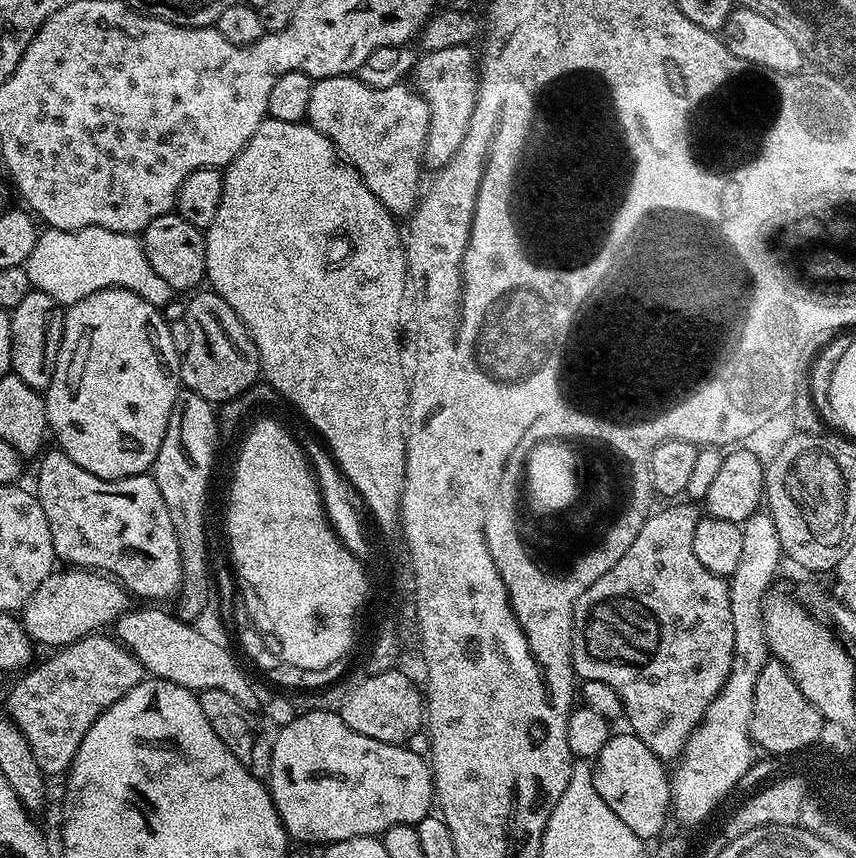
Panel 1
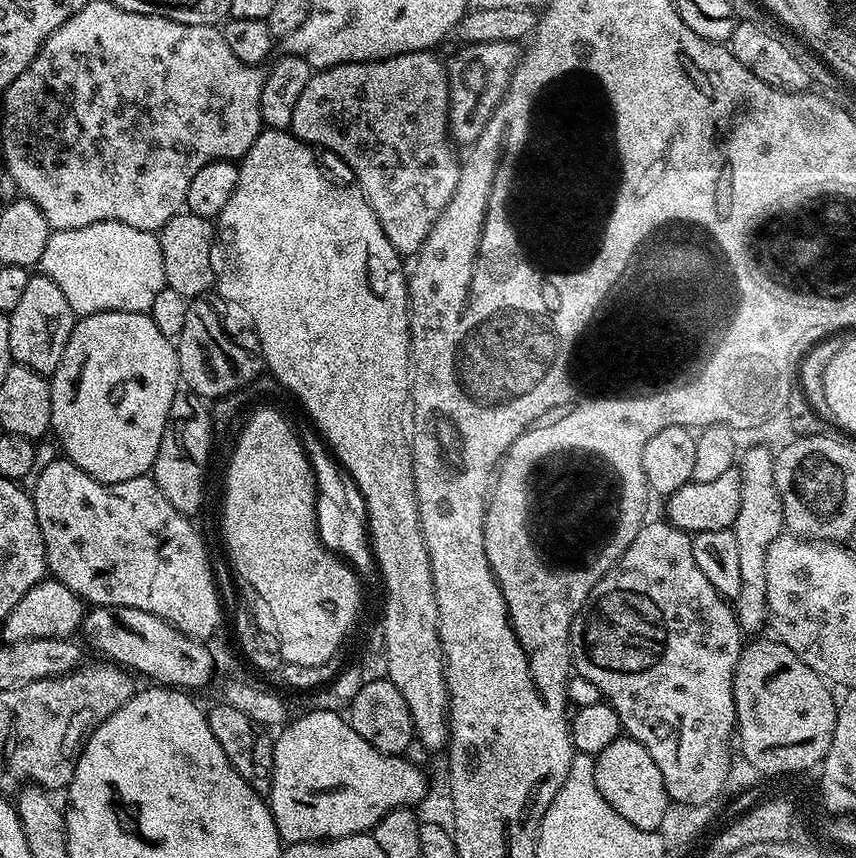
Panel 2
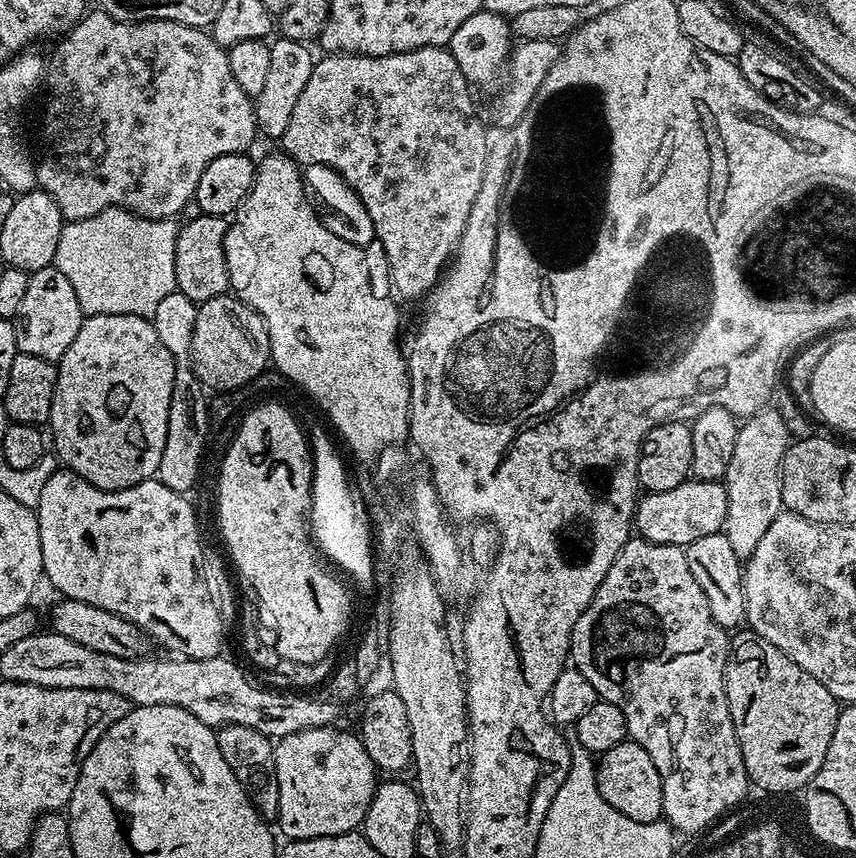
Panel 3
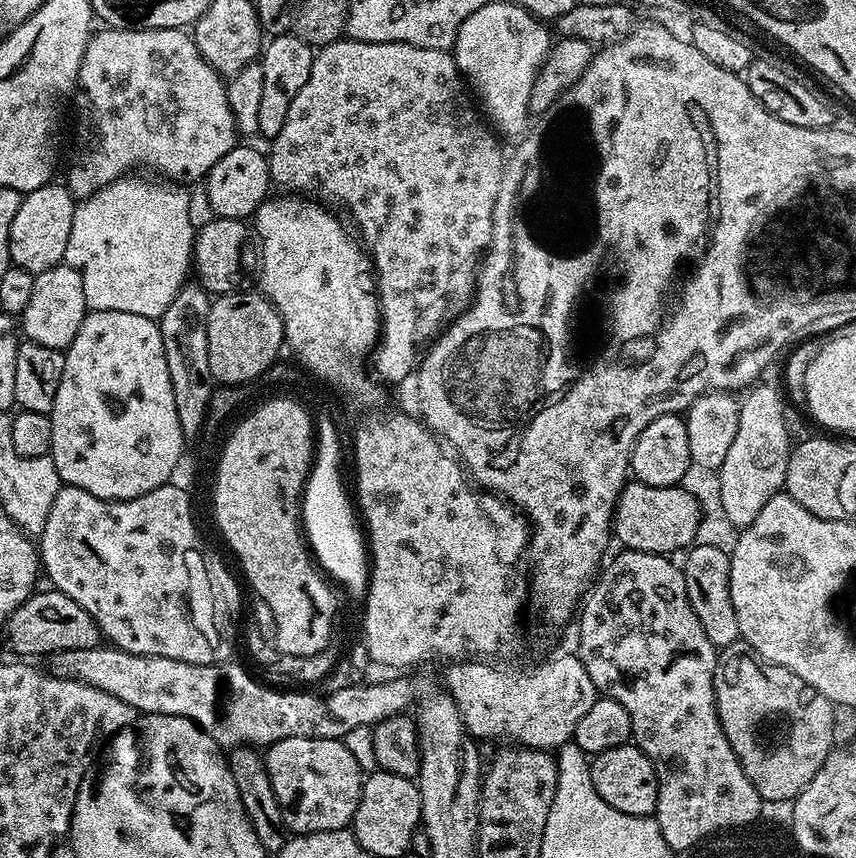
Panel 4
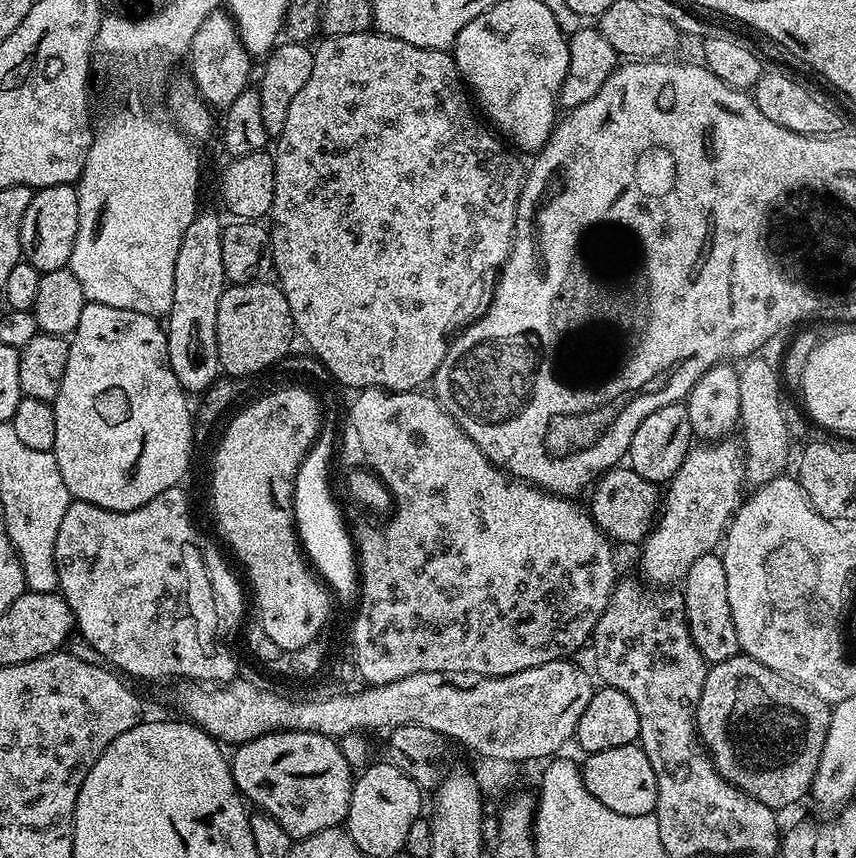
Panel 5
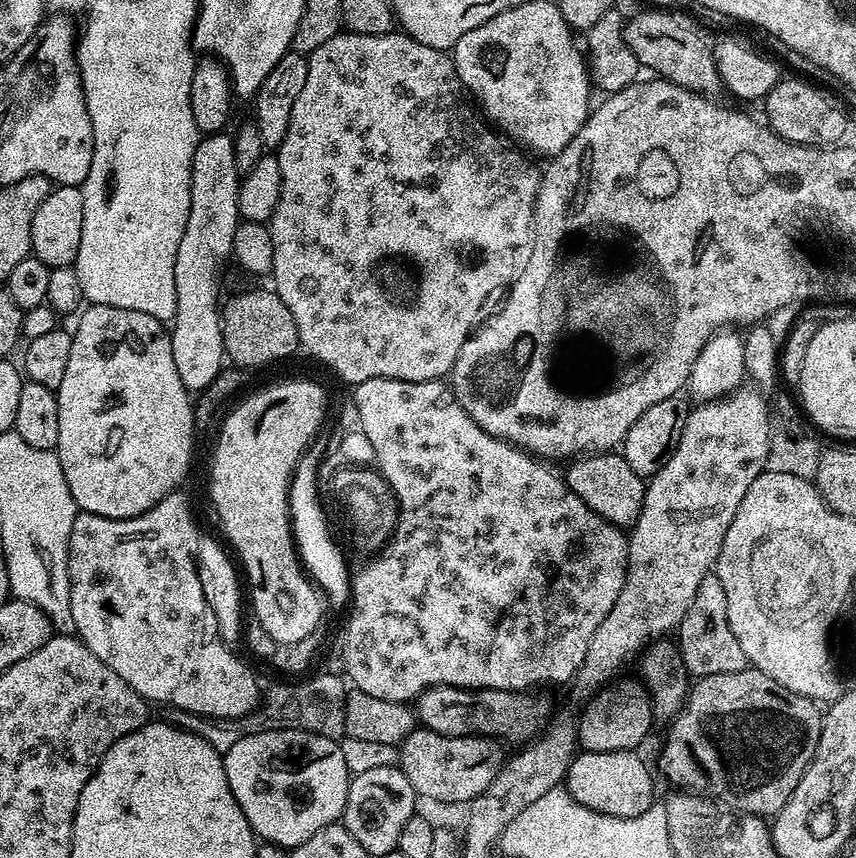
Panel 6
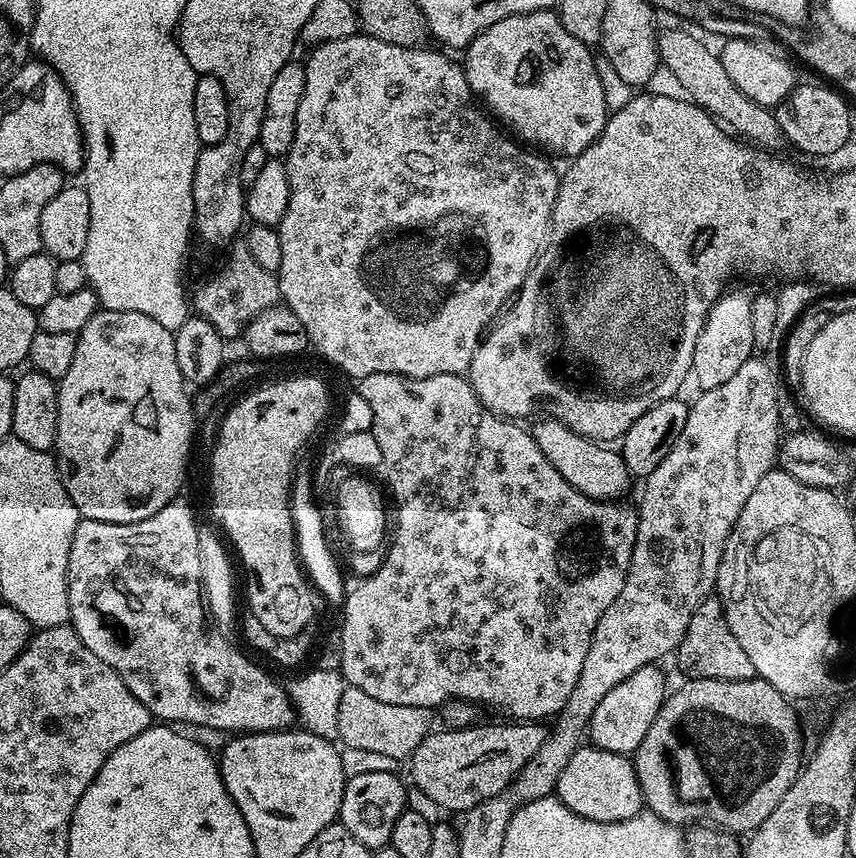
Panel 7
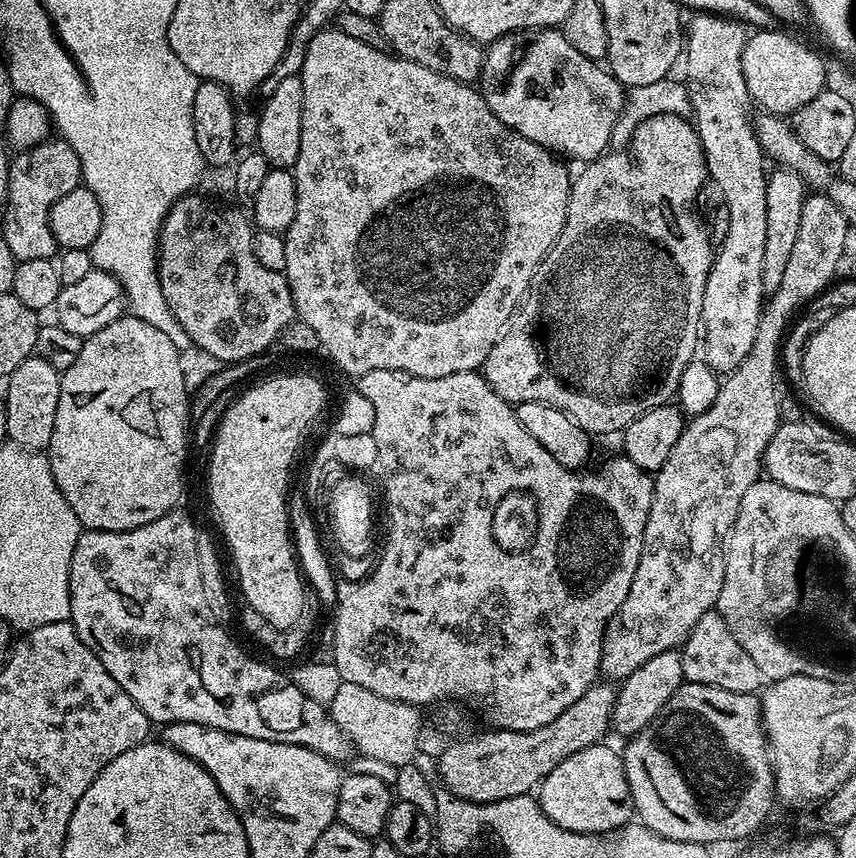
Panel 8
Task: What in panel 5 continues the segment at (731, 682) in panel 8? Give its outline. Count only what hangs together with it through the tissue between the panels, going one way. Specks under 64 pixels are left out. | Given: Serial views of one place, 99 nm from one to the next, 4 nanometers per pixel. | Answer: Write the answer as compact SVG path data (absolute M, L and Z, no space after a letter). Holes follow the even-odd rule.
M715 551L702 554L702 558L698 558L694 566L690 566L682 581L682 595L690 638L704 661L713 665L726 662L726 658L737 655L740 643L738 630L734 630L734 618L730 614L730 598L726 595L726 566Z

